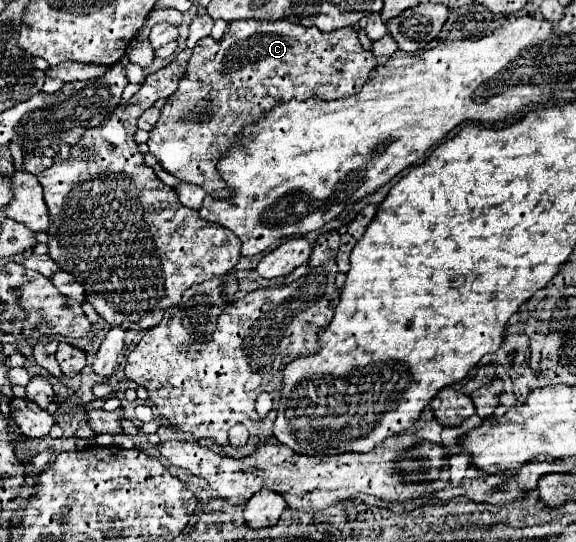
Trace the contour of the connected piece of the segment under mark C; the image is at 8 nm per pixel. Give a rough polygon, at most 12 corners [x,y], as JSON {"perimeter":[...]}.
{"perimeter":[[228,23],[196,43],[146,145],[214,197],[274,105],[354,95],[352,27]]}

